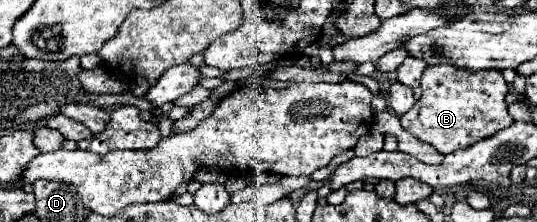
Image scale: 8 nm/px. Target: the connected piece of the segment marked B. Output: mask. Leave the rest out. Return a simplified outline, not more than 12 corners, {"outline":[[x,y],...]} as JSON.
{"outline":[[426,67],[402,127],[444,155],[514,123],[502,71]]}

